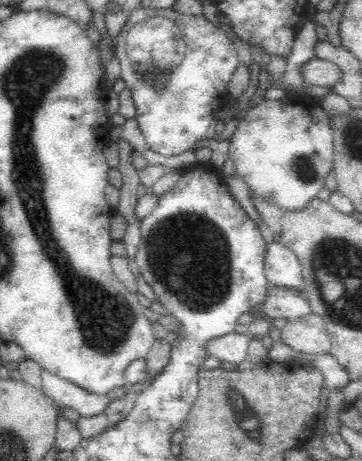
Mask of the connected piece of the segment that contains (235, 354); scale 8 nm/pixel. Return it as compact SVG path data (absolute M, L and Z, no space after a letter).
M230 332L225 336L211 338L205 342L209 356L218 358L221 362L229 362L238 365L245 360L249 350L251 336L247 333Z

